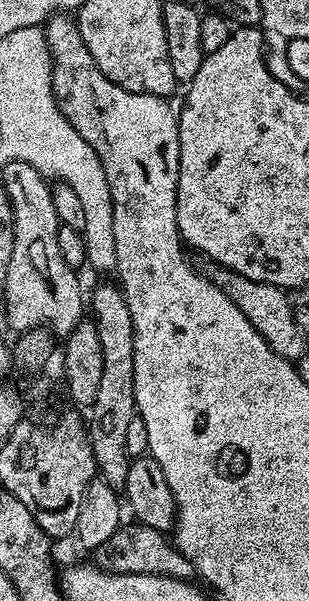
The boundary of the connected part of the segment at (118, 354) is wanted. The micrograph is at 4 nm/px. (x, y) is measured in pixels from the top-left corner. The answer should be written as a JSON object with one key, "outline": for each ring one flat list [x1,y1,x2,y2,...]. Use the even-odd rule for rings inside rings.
{"outline":[[116,283,101,284,94,290,93,300,91,296,91,319,99,334,103,354,103,375,99,381,99,390,87,409,87,431,100,479,121,490,127,482,127,470,131,459,125,449,127,426,136,413,137,403,135,402,135,338,131,310,127,310,125,296]]}

